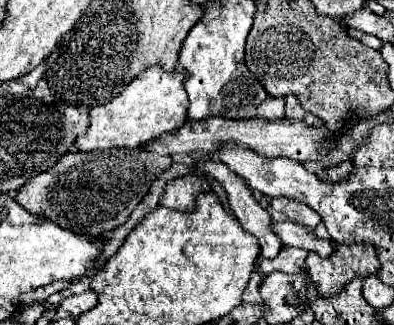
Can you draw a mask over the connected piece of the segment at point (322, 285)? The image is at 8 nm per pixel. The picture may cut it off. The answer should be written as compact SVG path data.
M356 242L356 244L334 244L334 252L328 258L320 258L316 252L310 252L306 258L306 268L310 278L318 284L318 294L328 296L340 292L354 276L368 276L378 270L378 256L374 244Z

